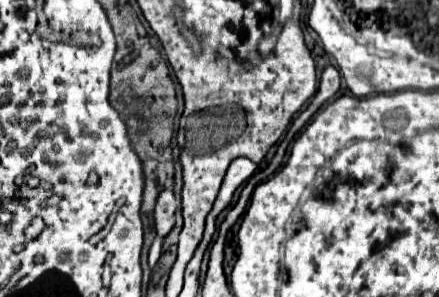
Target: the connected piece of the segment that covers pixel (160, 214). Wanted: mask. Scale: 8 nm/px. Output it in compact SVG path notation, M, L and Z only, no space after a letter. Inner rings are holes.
M164 190L160 196L158 196L158 202L156 202L156 210L154 210L154 220L156 220L156 232L158 236L166 236L174 224L176 224L176 210L178 210L178 200L174 196L172 190Z

